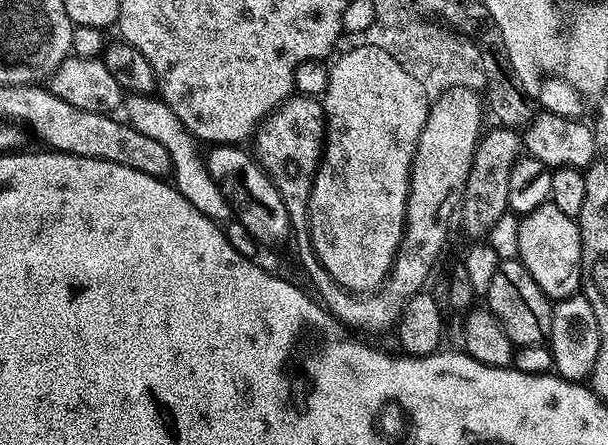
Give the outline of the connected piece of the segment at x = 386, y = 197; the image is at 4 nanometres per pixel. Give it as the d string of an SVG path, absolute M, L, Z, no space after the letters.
M359 45L351 51L346 51L335 63L329 64L330 76L328 77L328 89L325 95L321 96L320 102L326 114L326 137L322 148L322 161L318 164L318 171L314 175L314 184L310 190L308 200L308 222L310 225L310 243L314 247L314 256L324 265L329 273L347 293L373 293L386 282L386 276L394 267L394 258L398 252L398 246L402 235L406 231L406 206L408 205L408 193L410 192L410 170L414 164L414 154L418 151L420 133L428 121L430 112L431 96L425 89L420 88L416 77L400 65L392 53L388 53L379 47L368 47Z

